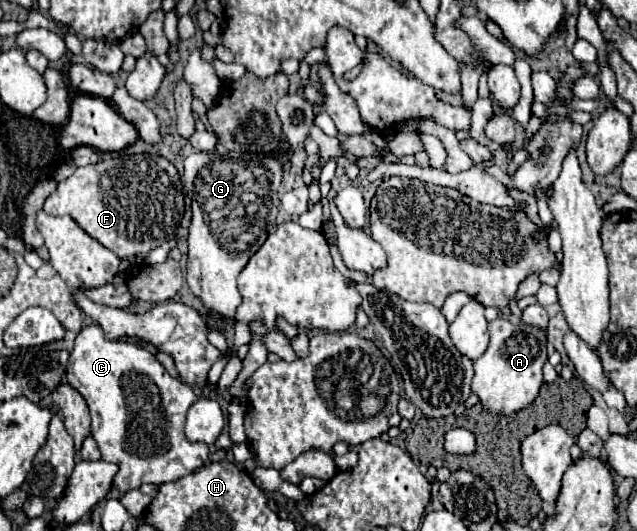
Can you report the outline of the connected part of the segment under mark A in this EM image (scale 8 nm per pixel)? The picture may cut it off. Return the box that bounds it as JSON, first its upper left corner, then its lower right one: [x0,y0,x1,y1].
[472,318,546,414]

